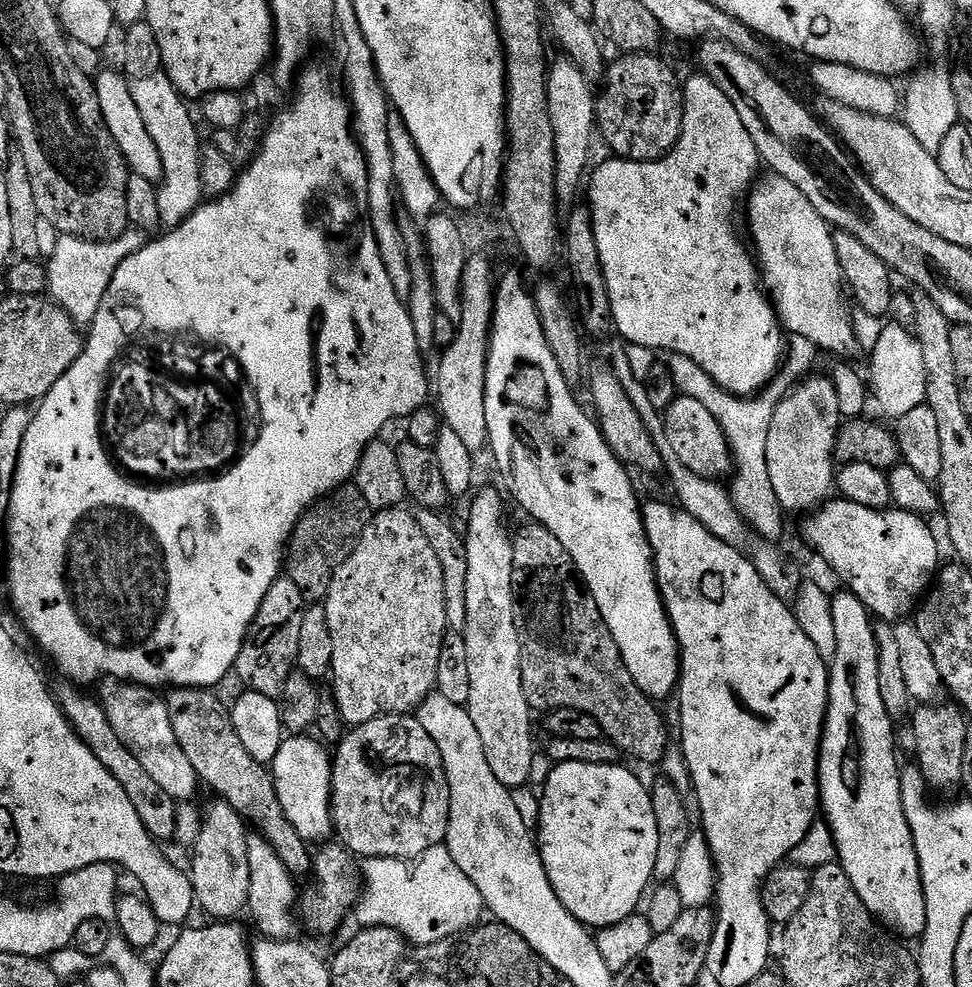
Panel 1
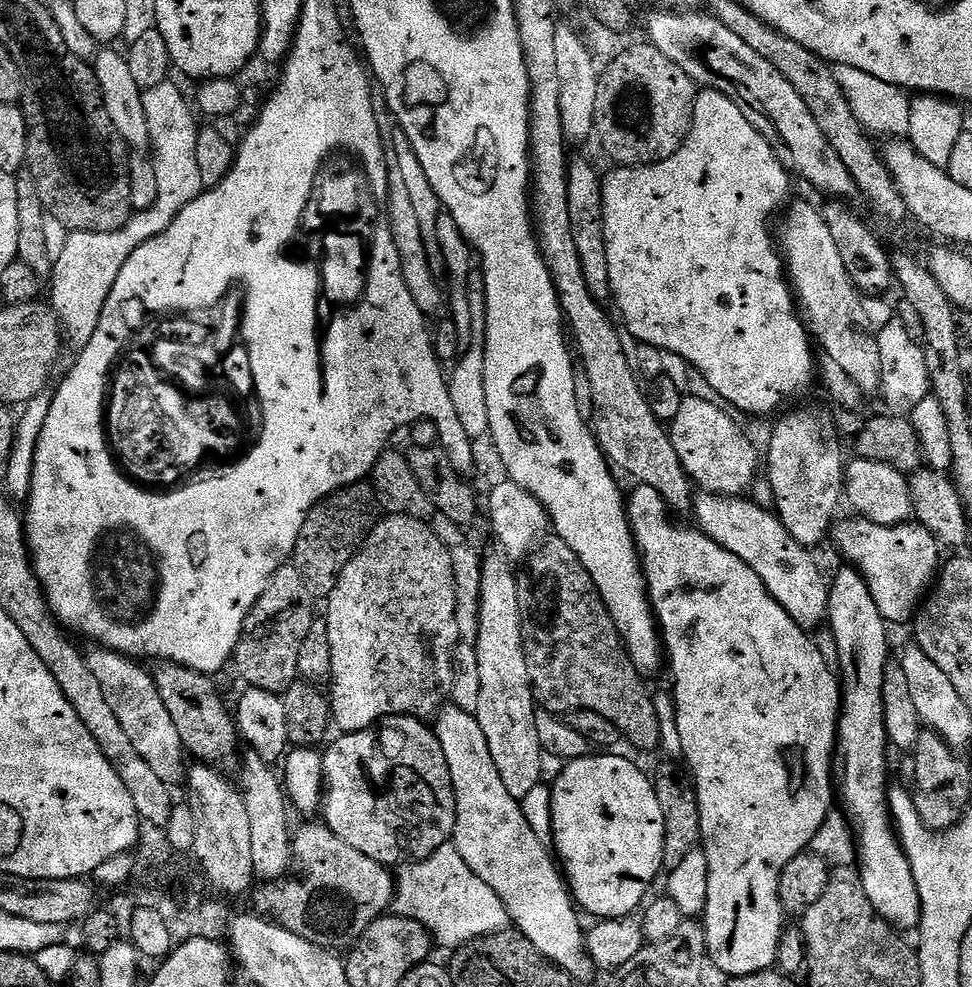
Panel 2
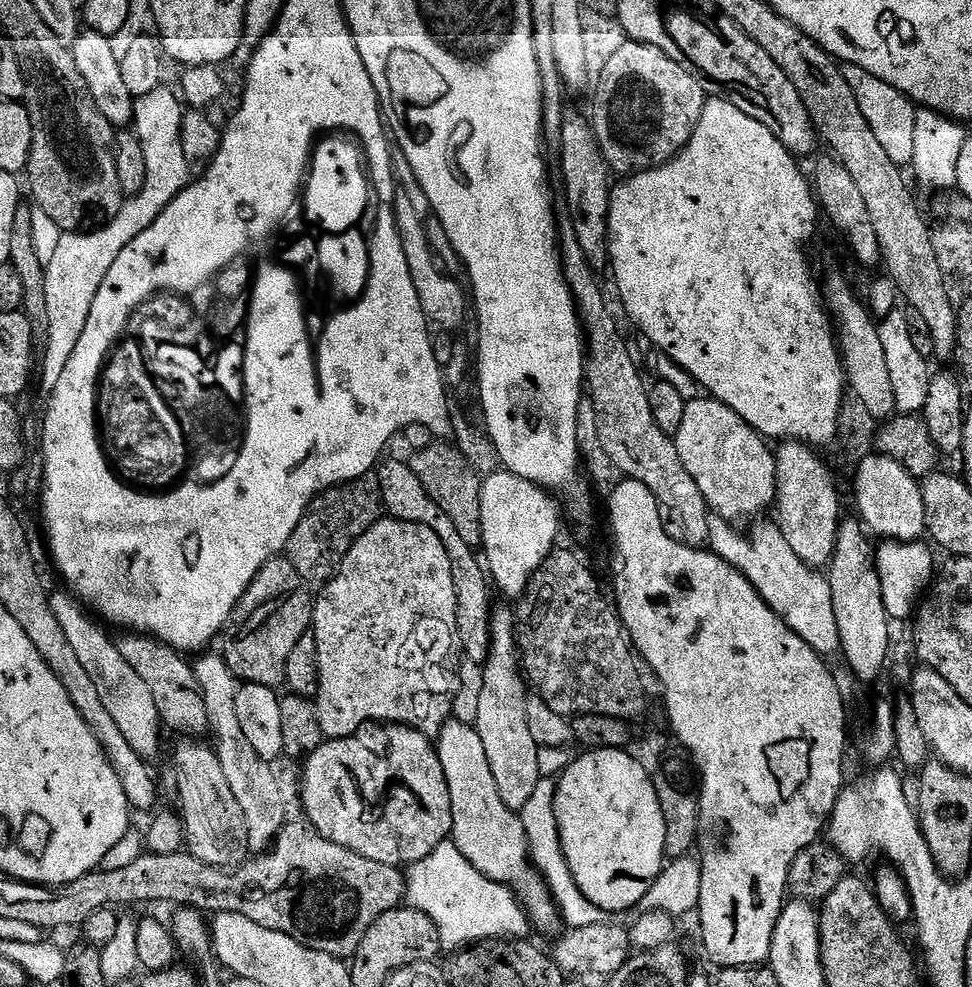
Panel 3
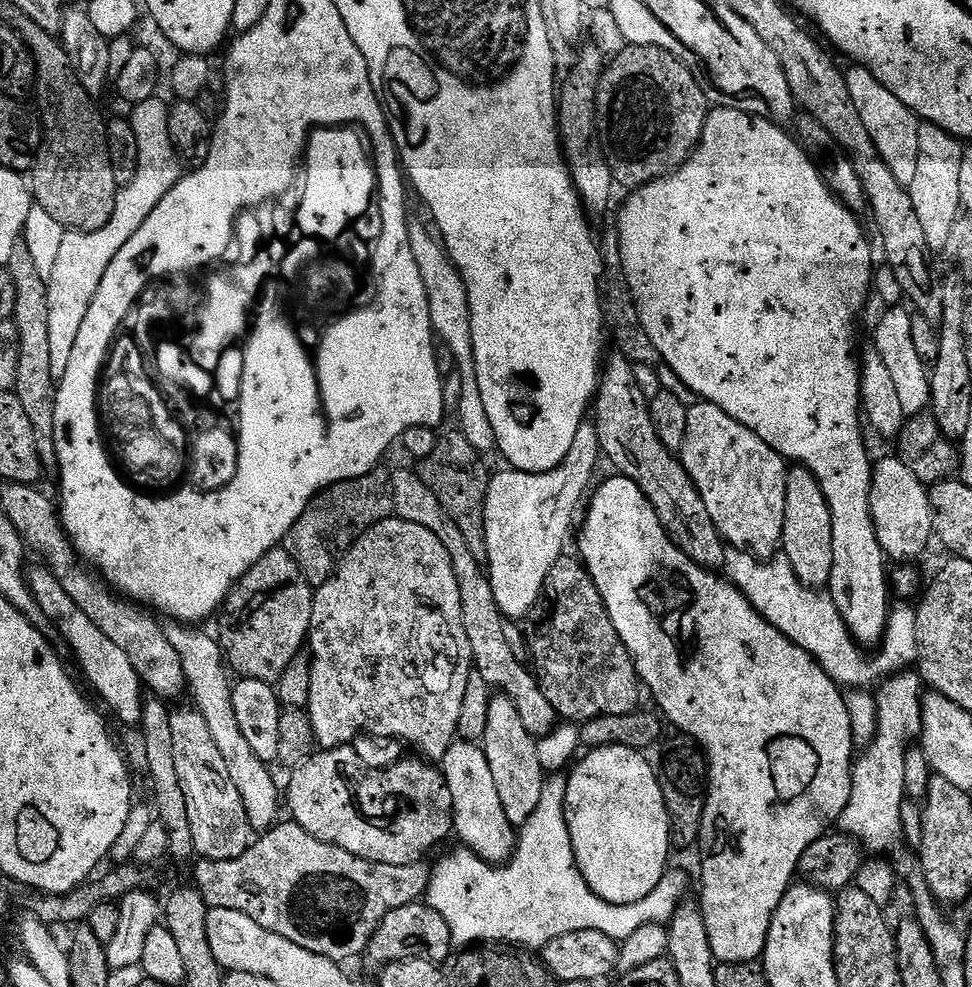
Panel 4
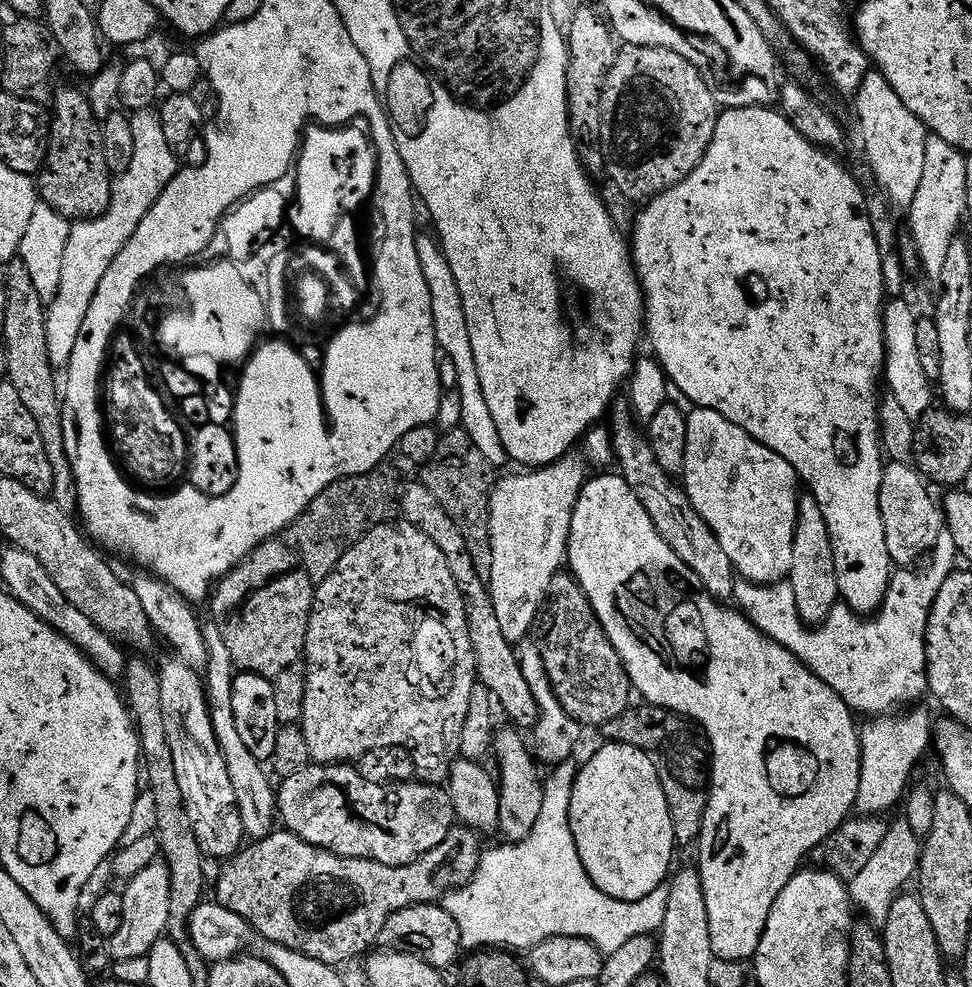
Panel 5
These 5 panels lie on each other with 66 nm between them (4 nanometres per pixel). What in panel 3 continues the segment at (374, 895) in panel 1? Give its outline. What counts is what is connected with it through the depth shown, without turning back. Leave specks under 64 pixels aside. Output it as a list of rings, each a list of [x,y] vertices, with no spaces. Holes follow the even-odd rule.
[[[451,842],[440,844],[425,860],[407,869],[406,904],[426,914],[438,926],[440,946],[444,950],[459,950],[493,938],[524,938],[530,932],[528,914],[521,908],[515,891],[474,870]]]

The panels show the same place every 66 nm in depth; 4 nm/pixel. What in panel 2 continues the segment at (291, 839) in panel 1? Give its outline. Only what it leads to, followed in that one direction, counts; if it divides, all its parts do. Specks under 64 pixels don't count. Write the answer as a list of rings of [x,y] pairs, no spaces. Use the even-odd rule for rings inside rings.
[[[164,662],[155,669],[158,694],[162,694],[162,702],[174,722],[174,730],[178,730],[178,738],[182,738],[182,746],[189,757],[201,764],[224,766],[224,763],[236,752],[238,745],[238,729],[233,713],[224,705],[220,692],[211,675],[195,672],[180,664]]]

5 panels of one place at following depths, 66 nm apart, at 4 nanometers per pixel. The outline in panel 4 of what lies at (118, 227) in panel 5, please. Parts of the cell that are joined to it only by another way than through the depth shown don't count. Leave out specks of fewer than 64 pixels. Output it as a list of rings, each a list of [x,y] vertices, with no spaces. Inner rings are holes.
[[[153,98],[135,105],[131,109],[130,119],[134,126],[134,135],[138,138],[138,170],[134,182],[123,185],[116,193],[114,214],[110,214],[110,222],[102,226],[102,230],[93,232],[65,231],[62,247],[58,253],[54,271],[47,280],[49,296],[50,355],[51,373],[56,382],[66,374],[66,365],[70,363],[70,354],[74,354],[74,342],[78,339],[78,330],[82,330],[82,321],[90,310],[90,302],[94,302],[94,294],[98,294],[98,286],[102,286],[102,278],[114,262],[114,257],[134,234],[138,234],[142,222],[154,214],[158,202],[174,190],[174,186],[182,175],[182,161],[176,155],[176,148],[170,138],[170,108],[160,98]]]

